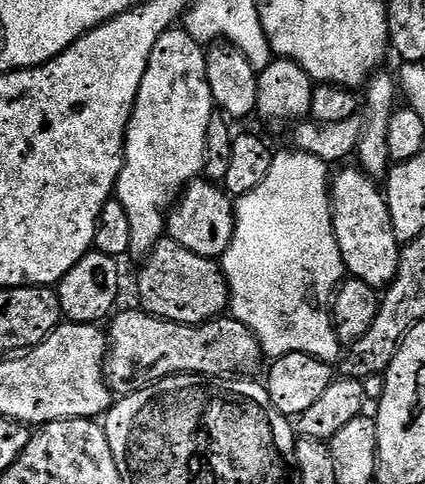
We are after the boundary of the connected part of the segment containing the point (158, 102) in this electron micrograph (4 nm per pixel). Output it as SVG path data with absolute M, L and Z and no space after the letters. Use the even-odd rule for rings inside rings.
M175 26L158 39L156 46L152 46L152 58L148 62L148 70L144 74L144 82L140 82L140 94L134 103L134 112L130 116L130 124L126 127L126 162L122 166L122 173L118 179L116 198L124 206L128 214L128 222L132 226L132 249L135 253L149 253L150 250L167 235L166 221L174 207L178 203L179 196L186 191L186 187L192 181L199 179L206 170L206 139L208 138L208 122L216 115L216 105L212 98L212 90L208 86L206 77L206 52L203 45L193 40L181 27Z

